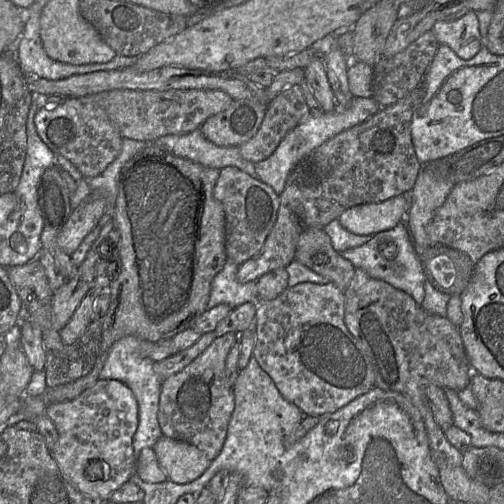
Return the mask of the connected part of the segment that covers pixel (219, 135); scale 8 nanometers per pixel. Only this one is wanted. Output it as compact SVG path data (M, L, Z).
M234 100L199 128L204 137L217 146L240 146L257 133L267 107L268 104L258 101Z

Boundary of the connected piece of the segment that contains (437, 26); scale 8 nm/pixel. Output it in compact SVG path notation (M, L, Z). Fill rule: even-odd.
M469 10L453 20L438 20L431 29L441 44L448 45L460 58L473 58L483 45L476 12Z

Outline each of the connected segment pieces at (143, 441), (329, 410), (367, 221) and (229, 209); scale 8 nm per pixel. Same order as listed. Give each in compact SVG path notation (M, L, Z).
M125 336L116 341L108 351L99 379L115 379L127 385L138 404L138 426L133 437L134 456L137 459L145 447L153 447L163 436L158 411L162 380L154 370L154 361L146 355L141 355L143 339L137 336Z
M302 282L295 286L288 286L277 297L269 301L259 301L256 309L256 341L253 356L261 368L271 377L281 395L289 402L295 404L305 415L324 416L332 414L344 407L354 399L369 392L375 387L375 372L372 361L361 342L357 340L347 329L344 322L345 294L334 283L316 284Z
M399 195L383 202L367 203L346 209L338 220L343 228L356 235L376 235L394 228L410 210L410 199Z
M229 166L220 169L219 178L214 187L214 196L221 202L225 212L225 249L227 258L240 265L261 249L270 234L277 219L280 195L263 181L253 178L237 167Z

